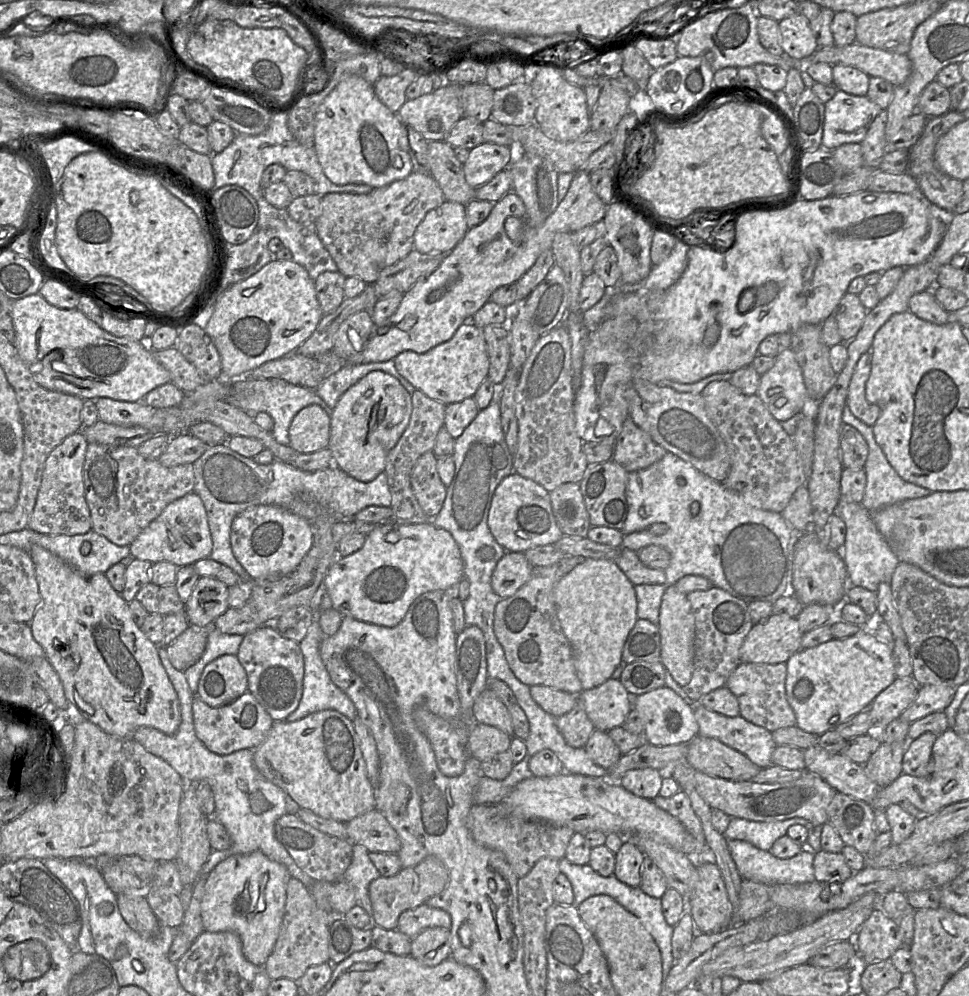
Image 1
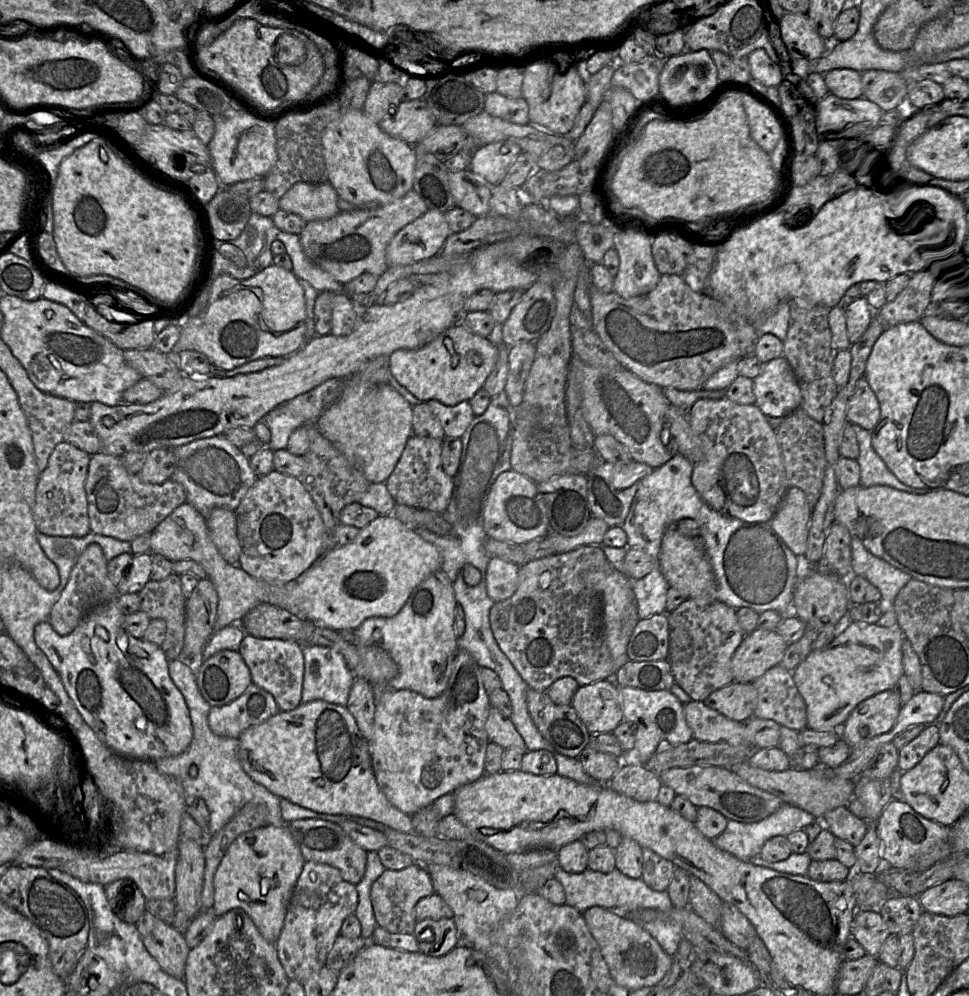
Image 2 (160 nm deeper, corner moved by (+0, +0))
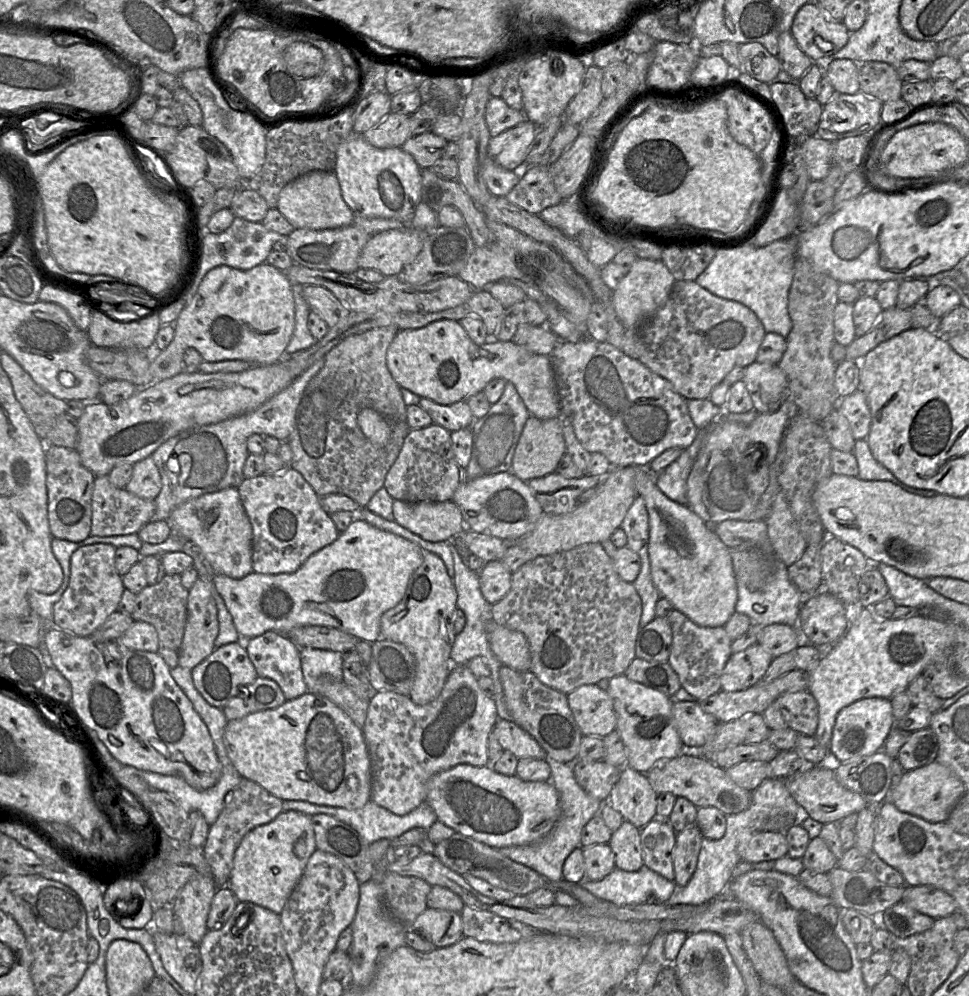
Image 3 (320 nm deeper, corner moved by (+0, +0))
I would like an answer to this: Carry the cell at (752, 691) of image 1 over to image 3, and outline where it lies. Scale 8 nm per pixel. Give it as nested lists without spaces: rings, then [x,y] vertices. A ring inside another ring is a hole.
[[[807,690],[785,693],[775,699],[787,727],[814,736],[818,725],[818,704]]]

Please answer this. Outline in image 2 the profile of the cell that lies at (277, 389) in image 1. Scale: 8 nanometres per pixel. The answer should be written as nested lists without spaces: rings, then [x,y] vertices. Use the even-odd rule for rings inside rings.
[[[280,405],[269,411],[263,419],[271,432],[271,439],[267,445],[271,450],[286,449],[291,433],[304,425],[304,418],[281,412]]]

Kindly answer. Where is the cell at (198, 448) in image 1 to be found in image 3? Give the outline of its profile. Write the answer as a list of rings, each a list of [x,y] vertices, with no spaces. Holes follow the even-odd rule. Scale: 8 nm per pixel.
[[[151,456],[133,464],[133,473],[125,488],[138,497],[155,499],[161,491],[160,472]]]

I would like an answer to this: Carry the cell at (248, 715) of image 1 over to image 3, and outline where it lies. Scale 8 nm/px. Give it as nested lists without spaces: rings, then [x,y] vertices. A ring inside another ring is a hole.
[[[258,676],[246,688],[242,688],[239,695],[232,697],[222,710],[226,719],[231,721],[258,711],[277,708],[285,701],[275,681]]]

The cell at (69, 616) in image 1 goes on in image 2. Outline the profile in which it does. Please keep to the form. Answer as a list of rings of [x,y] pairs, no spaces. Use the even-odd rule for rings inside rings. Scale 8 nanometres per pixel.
[[[118,598],[90,610],[68,635],[58,634],[49,620],[34,628],[36,645],[58,673],[83,720],[114,752],[129,758],[158,760],[183,753],[193,738],[193,727],[184,696],[169,676],[168,659],[161,646],[136,638],[125,629]]]

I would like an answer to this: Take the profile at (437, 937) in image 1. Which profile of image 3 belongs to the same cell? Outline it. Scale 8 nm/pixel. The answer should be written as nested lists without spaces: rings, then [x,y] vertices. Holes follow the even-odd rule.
[[[426,908],[411,923],[410,929],[430,941],[435,948],[442,948],[456,943],[463,937],[460,913],[448,910]]]

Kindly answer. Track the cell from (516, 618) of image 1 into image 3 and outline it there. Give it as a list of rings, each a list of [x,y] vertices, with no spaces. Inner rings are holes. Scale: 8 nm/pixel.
[[[586,543],[567,551],[545,556],[537,556],[512,573],[511,588],[500,601],[491,605],[491,619],[508,629],[523,633],[528,641],[532,672],[543,684],[565,694],[586,684],[596,684],[599,680],[610,679],[623,674],[635,657],[635,645],[640,630],[642,602],[639,594],[632,586],[617,574],[612,559],[604,551],[600,543]]]

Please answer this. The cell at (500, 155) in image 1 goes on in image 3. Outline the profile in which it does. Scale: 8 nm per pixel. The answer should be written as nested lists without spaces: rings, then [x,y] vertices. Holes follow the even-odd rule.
[[[524,120],[516,127],[510,128],[497,136],[490,138],[488,155],[500,166],[511,171],[522,171],[526,167],[527,151],[537,134],[538,126]]]

